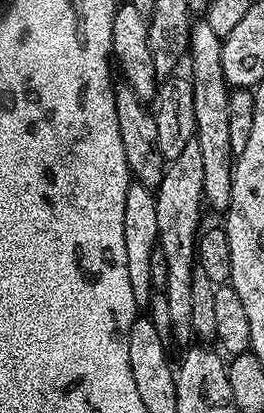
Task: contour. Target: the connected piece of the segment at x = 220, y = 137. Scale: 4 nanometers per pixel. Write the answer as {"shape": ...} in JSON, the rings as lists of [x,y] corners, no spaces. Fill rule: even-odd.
{"shape":[[[204,19],[193,22],[190,31],[188,48],[188,76],[192,83],[192,107],[196,111],[194,124],[194,140],[200,143],[200,155],[204,162],[204,191],[202,196],[205,204],[218,212],[225,214],[232,199],[232,179],[234,178],[234,163],[236,155],[232,151],[232,143],[228,132],[228,99],[231,86],[224,79],[224,67],[220,63],[222,54],[222,38],[208,27]]]}

